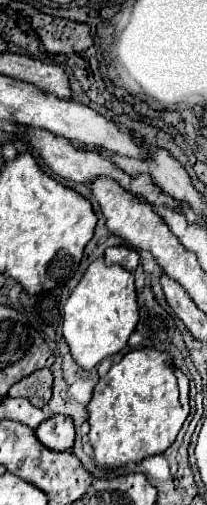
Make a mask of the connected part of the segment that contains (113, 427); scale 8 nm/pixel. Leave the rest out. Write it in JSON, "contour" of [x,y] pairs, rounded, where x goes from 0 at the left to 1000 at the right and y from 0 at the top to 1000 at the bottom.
{"contour":[[[647,691],[464,758],[454,786],[425,798],[425,865],[454,881],[454,909],[493,929],[560,929],[628,913],[667,917],[686,905],[773,901],[850,869],[918,810],[870,794],[860,750],[821,719],[821,703],[763,691]]]}

